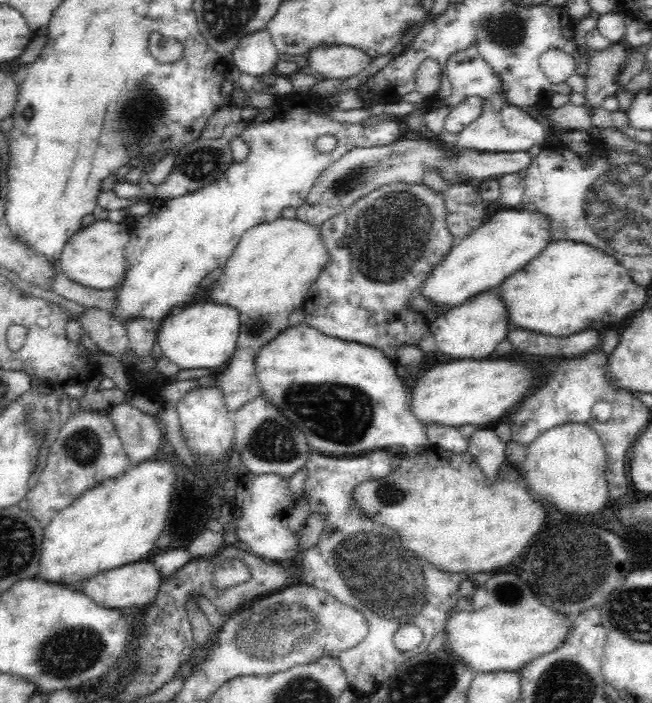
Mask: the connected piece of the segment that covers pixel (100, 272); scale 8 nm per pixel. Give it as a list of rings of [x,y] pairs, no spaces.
[[[108,218],[81,227],[65,244],[53,267],[85,287],[96,290],[114,288],[124,277],[124,252],[131,237],[130,229],[131,226]]]

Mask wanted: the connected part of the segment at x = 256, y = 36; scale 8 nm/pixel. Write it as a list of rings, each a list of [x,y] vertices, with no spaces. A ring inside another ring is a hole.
[[[265,30],[244,35],[232,52],[232,65],[241,73],[262,76],[273,72],[279,61],[279,53],[271,35]]]

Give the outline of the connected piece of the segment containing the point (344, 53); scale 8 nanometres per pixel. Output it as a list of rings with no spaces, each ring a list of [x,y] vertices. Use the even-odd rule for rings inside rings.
[[[318,46],[308,52],[308,64],[325,79],[349,79],[358,75],[372,58],[358,48]]]

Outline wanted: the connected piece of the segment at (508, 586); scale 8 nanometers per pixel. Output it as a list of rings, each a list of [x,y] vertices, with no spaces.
[[[500,572],[474,594],[459,597],[448,614],[448,641],[442,649],[462,659],[474,673],[518,671],[530,660],[544,656],[567,640],[574,618],[542,604],[528,582],[512,572]]]

